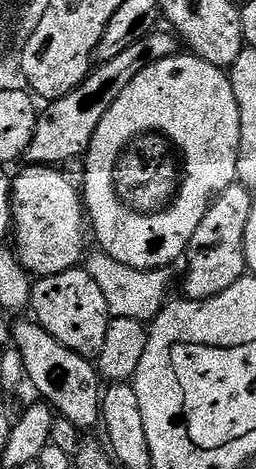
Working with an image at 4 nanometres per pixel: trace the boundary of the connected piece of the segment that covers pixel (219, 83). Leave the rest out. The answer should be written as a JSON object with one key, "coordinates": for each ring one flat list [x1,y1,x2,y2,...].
{"coordinates":[[177,52,171,58,163,58,145,66,143,70,140,70,128,81,126,88,122,88,122,92,116,97,114,104,110,104,106,116,102,116,102,120,98,124,98,128,82,158,82,163,84,162,82,197,86,207,87,221,90,223,91,229,92,226,96,229,96,238,100,241,99,249,133,272,171,267,171,262,179,254,181,257,187,251,190,240,194,236,198,224,202,224,202,216,206,216,212,201,236,182,239,147,240,113,238,112,238,100,234,96,231,77,221,67,197,58,191,52]]}

